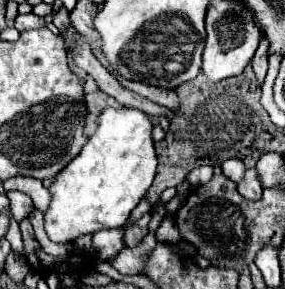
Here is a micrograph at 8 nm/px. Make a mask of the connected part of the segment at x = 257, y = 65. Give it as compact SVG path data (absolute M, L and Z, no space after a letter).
M265 37L259 43L259 49L255 51L255 55L251 59L251 67L257 75L257 83L263 85L263 79L265 79L265 73L267 73L267 39Z

